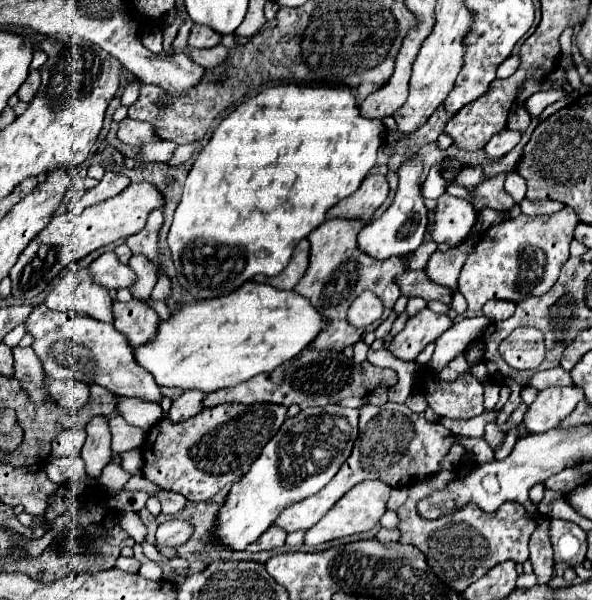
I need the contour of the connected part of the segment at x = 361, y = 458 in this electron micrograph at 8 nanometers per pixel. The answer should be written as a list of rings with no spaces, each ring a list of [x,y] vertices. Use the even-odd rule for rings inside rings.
[[[387,401],[385,405],[379,405],[379,407],[367,405],[361,409],[359,439],[355,441],[353,453],[347,459],[347,463],[343,463],[343,467],[339,469],[335,479],[331,479],[331,483],[327,483],[327,487],[323,487],[323,491],[309,495],[307,499],[301,499],[299,503],[293,503],[291,507],[287,507],[275,519],[273,525],[281,527],[287,533],[307,531],[331,509],[331,505],[335,501],[339,501],[339,497],[343,497],[349,489],[353,489],[361,481],[381,479],[391,487],[407,487],[417,481],[425,481],[439,471],[441,457],[445,457],[455,443],[471,449],[477,455],[478,464],[493,459],[493,449],[489,447],[489,443],[483,437],[481,439],[457,437],[449,429],[445,429],[441,423],[425,421],[425,417],[421,413],[413,413],[407,405],[399,405],[399,403],[391,403],[391,401]]]

